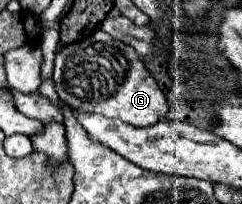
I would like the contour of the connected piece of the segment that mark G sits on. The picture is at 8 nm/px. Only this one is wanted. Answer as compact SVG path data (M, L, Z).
M100 28L78 42L58 48L54 84L58 96L82 114L98 112L106 118L120 118L138 128L156 124L168 114L168 100L138 58L136 50L114 40Z

